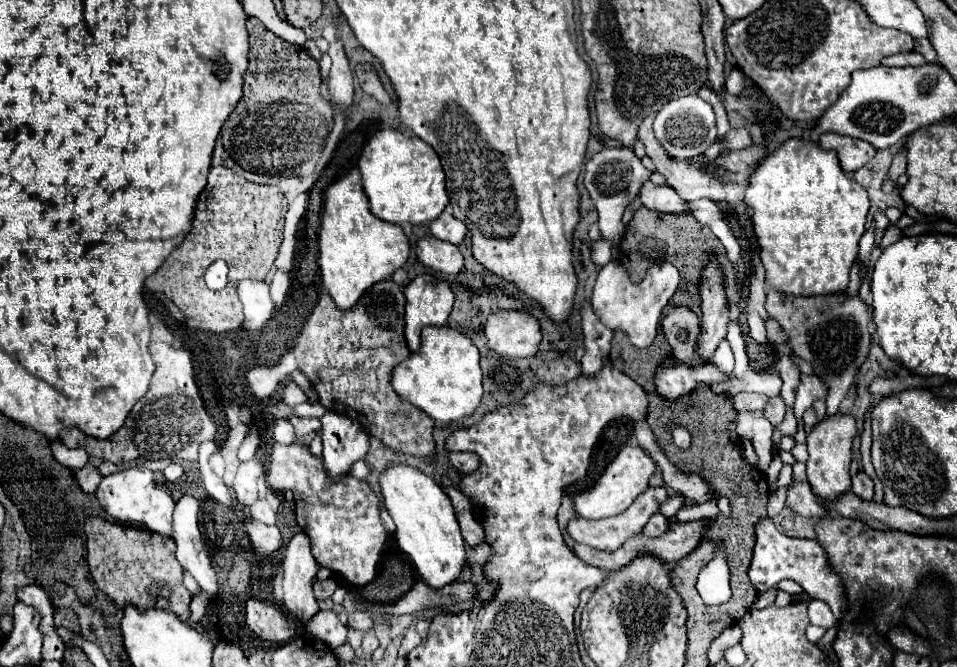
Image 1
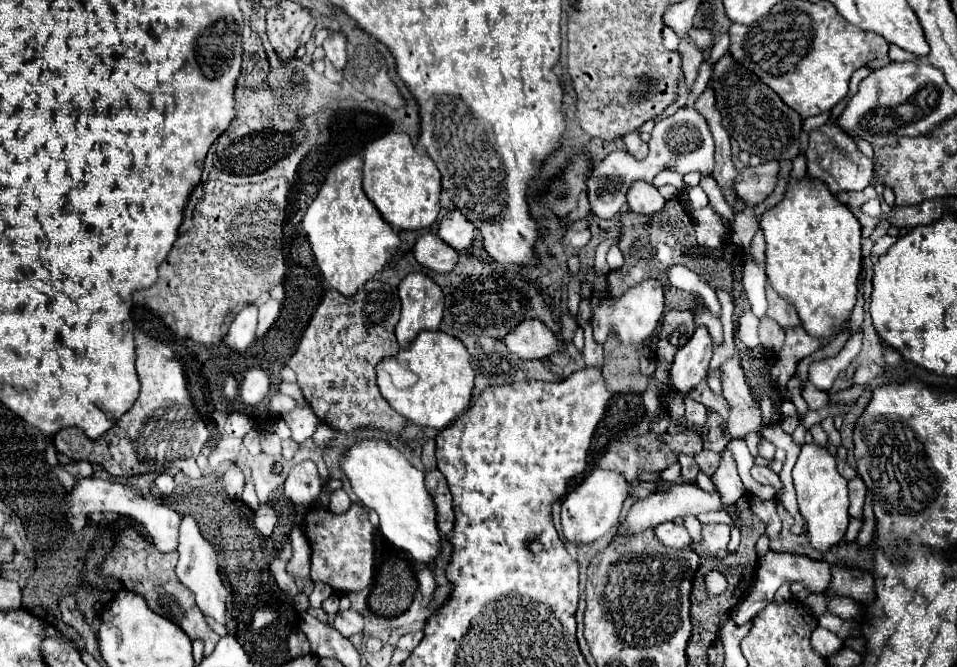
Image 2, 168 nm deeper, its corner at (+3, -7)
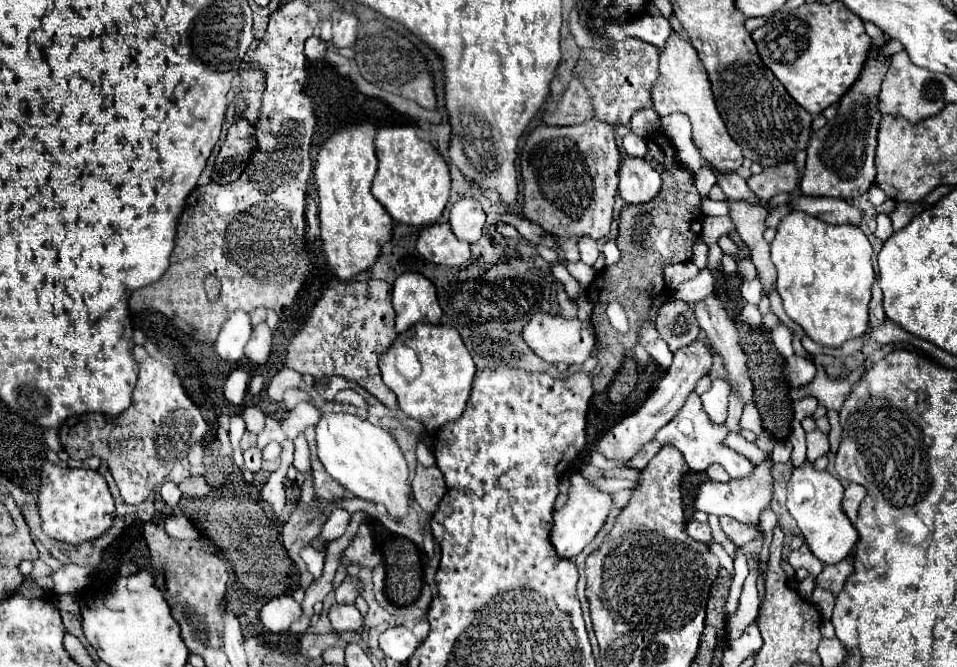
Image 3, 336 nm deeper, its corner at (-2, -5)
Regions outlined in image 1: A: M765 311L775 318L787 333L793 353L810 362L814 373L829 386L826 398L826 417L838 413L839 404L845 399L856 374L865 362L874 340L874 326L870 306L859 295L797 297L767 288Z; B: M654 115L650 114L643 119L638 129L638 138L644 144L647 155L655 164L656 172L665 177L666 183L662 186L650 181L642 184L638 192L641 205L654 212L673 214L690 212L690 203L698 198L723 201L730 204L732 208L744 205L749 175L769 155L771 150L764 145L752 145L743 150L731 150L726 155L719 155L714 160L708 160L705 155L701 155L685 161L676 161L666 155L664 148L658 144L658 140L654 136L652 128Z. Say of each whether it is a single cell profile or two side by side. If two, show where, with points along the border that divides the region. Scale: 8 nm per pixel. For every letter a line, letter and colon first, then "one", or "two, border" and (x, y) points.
A: one
B: two, border (665, 183), (677, 194), (689, 203)

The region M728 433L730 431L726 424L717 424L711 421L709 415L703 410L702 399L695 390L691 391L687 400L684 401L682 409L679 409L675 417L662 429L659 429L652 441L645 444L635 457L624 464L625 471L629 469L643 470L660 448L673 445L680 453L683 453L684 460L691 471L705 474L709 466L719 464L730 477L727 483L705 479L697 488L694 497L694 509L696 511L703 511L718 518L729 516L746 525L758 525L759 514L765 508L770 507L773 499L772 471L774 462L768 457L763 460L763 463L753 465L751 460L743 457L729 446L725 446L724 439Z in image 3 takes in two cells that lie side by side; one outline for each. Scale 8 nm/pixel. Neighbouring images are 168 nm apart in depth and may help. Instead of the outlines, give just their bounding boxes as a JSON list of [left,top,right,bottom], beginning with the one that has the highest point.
[[625,391,755,478],[694,457,773,525]]

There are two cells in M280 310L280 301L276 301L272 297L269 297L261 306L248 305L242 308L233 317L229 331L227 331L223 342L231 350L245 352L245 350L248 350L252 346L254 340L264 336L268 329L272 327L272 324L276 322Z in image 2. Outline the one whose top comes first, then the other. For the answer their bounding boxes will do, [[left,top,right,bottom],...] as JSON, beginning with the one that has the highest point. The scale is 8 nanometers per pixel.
[[256,297,280,338],[223,305,259,352]]

